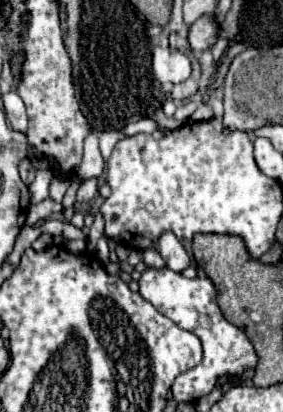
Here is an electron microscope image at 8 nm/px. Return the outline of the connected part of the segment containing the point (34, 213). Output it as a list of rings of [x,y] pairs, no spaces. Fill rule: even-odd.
[[[46,198],[44,202],[28,208],[26,224],[36,224],[38,220],[46,220],[46,218],[48,218],[52,212],[56,212],[56,210],[62,210],[62,204],[56,202],[56,200],[52,200],[52,198]]]

